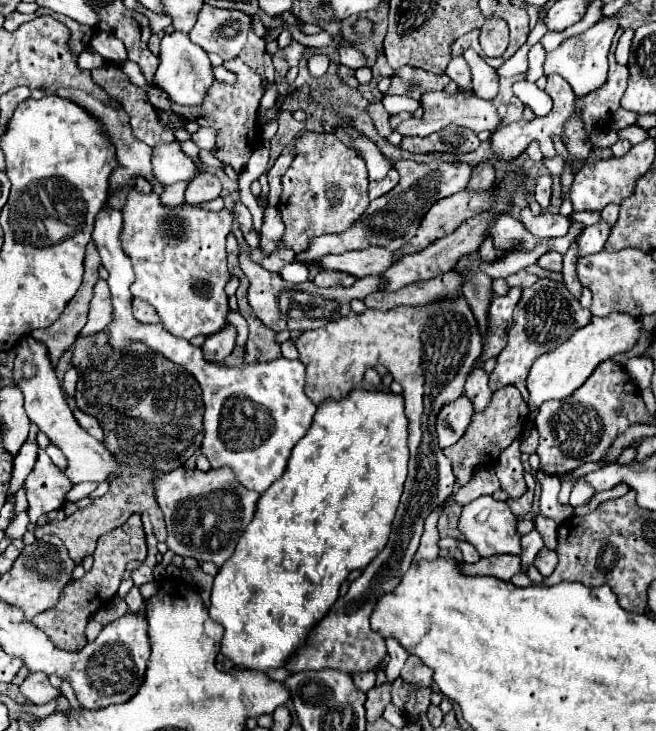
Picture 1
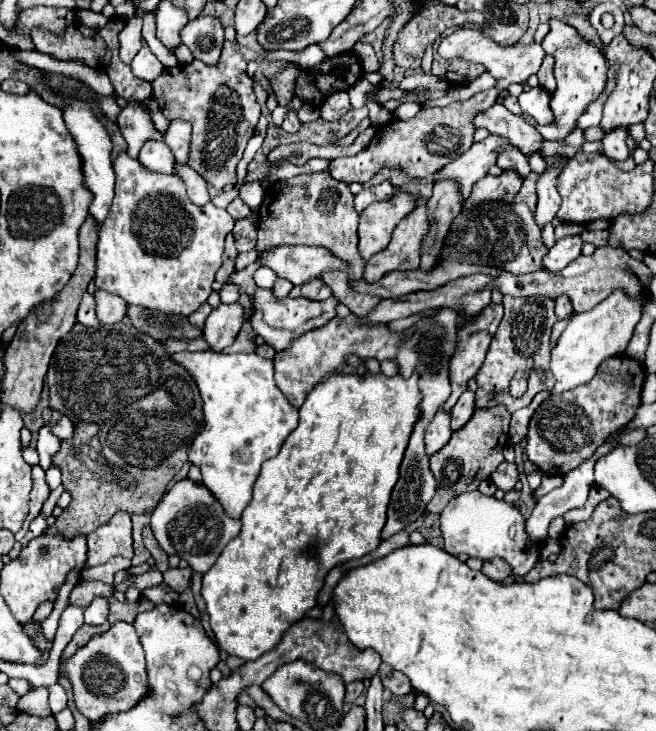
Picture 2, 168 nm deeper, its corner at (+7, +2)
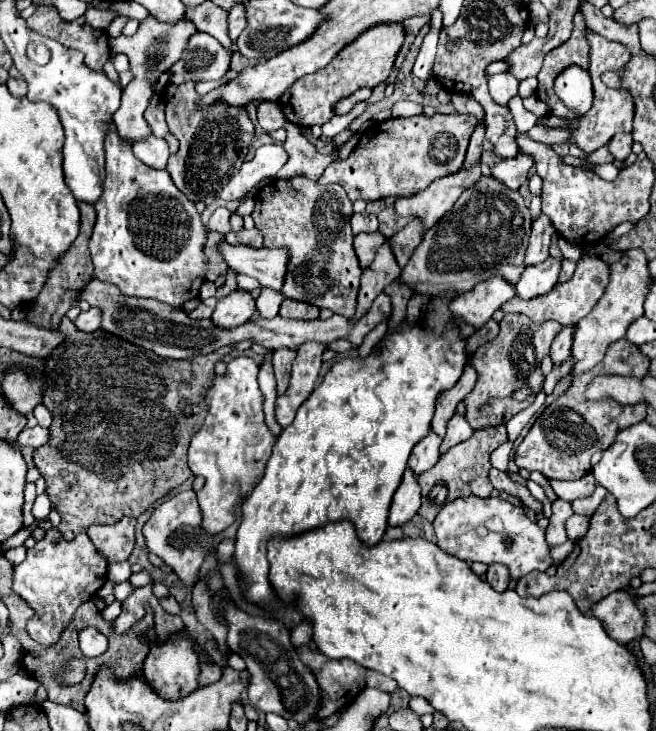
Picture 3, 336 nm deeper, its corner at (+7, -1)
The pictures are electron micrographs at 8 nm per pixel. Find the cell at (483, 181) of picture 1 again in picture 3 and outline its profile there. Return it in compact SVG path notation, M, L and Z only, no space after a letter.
M410 220L402 230L398 230L396 234L392 234L388 238L390 246L392 246L392 254L396 254L396 262L400 268L406 266L406 262L410 260L414 248L420 244L424 236L424 230L420 226L420 220Z

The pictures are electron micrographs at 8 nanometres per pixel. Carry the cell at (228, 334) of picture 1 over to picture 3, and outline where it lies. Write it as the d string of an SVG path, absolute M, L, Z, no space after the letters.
M234 290L222 300L218 300L212 320L218 326L232 328L232 326L242 326L244 322L248 322L254 312L256 312L256 306L254 306L254 298L250 296L250 292Z

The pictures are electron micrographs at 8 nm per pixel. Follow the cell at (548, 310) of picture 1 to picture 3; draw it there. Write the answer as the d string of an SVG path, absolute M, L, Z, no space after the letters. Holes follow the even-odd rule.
M508 314L500 322L500 334L492 342L476 348L470 362L478 372L478 380L474 390L464 400L466 406L464 418L468 420L472 430L506 424L514 414L518 414L520 410L528 408L534 402L534 398L526 398L524 402L514 402L512 394L524 386L530 386L534 394L542 388L544 376L540 372L540 362L550 352L550 344L560 330L562 326L554 320L536 324L526 314ZM496 400L508 400L508 402L496 402Z

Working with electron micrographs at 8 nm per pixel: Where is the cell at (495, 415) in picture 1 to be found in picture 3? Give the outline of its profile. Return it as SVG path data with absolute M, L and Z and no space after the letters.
M488 426L482 430L476 430L466 442L456 444L454 448L450 448L438 462L434 468L426 470L424 474L418 476L418 486L422 490L422 506L418 510L418 514L426 520L434 520L436 514L440 512L442 506L454 502L456 498L464 498L464 496L478 496L478 498L488 498L492 492L492 484L488 480L488 470L492 468L490 464L490 454L504 444L506 438L506 426Z

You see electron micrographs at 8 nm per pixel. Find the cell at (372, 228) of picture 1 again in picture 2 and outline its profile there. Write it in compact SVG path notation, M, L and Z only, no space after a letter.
M396 189L394 195L386 201L376 201L368 205L360 215L358 227L358 251L362 259L370 259L374 253L382 251L392 237L396 225L418 205L418 197Z

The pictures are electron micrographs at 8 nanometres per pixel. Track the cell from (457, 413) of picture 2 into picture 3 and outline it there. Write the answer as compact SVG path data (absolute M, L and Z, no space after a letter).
M454 414L454 418L448 422L448 430L446 430L446 436L440 444L440 454L446 454L452 446L456 446L458 442L464 442L472 436L472 428L468 426L466 418L460 416L460 414Z

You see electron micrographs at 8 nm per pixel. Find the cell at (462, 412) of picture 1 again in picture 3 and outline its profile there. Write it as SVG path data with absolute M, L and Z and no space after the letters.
M430 432L420 444L416 444L416 448L412 450L412 456L408 460L408 468L414 470L414 474L420 474L424 470L430 470L434 466L434 462L440 458L438 448L440 448L442 438L436 436L434 432Z

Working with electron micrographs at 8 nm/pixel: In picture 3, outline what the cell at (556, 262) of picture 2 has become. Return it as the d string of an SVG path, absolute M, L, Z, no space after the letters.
M550 256L546 262L542 262L538 266L530 266L522 272L520 280L516 282L516 294L522 300L532 300L532 298L544 296L544 294L548 294L548 290L554 288L558 274L560 274L560 260Z

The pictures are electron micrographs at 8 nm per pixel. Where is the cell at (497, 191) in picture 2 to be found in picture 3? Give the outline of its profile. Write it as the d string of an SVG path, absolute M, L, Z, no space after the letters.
M518 152L516 158L504 158L504 160L500 160L492 168L492 176L498 178L500 182L504 182L508 188L518 190L528 180L528 172L530 172L532 164L534 164L534 160L532 160L530 154Z

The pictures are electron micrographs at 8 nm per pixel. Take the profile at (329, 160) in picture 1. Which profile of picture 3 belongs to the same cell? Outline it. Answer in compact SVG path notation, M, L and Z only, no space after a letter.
M294 176L268 182L260 188L254 202L256 208L252 218L264 236L264 246L284 248L288 252L288 274L306 274L290 276L290 282L284 282L280 290L284 298L308 302L344 318L352 318L362 270L352 248L352 202L344 194L344 188L336 184L318 186L318 182L306 176Z

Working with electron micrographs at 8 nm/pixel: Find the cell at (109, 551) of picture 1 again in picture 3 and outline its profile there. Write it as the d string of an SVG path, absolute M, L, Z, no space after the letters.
M122 518L120 522L110 526L94 524L88 528L86 534L90 536L98 552L102 552L106 560L112 564L112 562L124 562L132 554L134 526L136 526L136 518Z

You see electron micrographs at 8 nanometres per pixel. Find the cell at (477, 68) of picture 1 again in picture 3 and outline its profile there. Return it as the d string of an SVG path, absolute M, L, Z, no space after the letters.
M434 114L434 116L412 116L412 118L390 118L380 124L370 124L366 132L362 132L356 148L346 160L332 162L324 174L318 178L320 184L340 184L352 202L356 200L380 200L380 198L400 198L412 196L424 188L428 188L436 178L454 174L460 170L464 162L464 154L468 148L468 140L476 128L474 116L464 114Z

